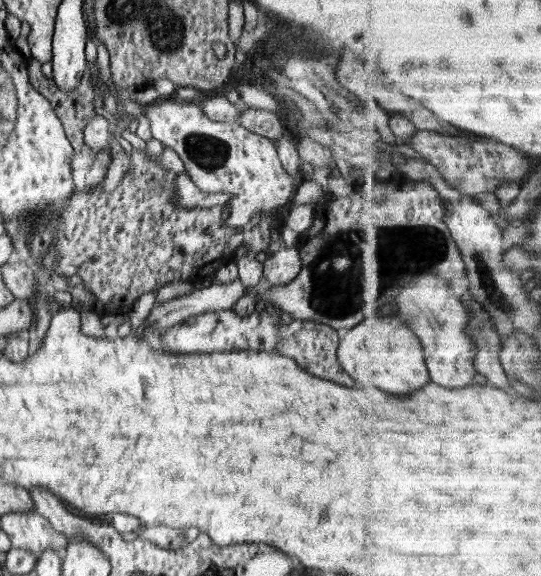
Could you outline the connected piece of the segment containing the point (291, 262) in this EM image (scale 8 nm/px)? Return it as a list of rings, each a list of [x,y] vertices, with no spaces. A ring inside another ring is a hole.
[[[296,246],[281,247],[264,261],[264,277],[273,286],[286,286],[299,275],[302,261]]]

